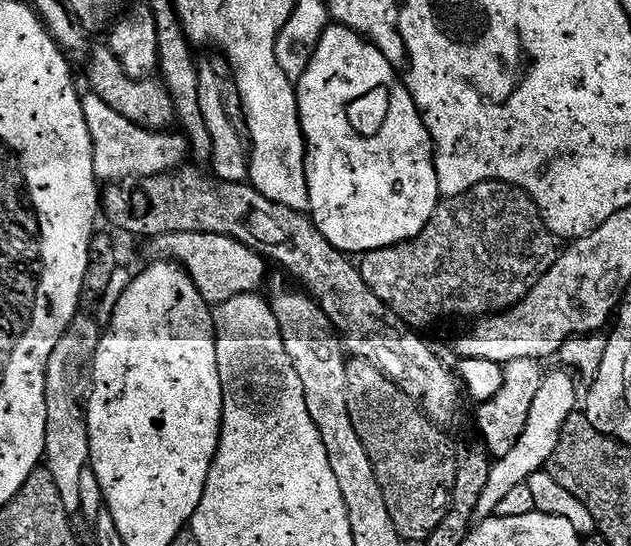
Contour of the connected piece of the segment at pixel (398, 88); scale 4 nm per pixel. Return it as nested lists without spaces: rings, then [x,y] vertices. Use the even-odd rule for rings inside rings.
[[[333,23],[322,34],[322,38],[318,42],[318,50],[314,50],[310,66],[306,66],[306,74],[302,74],[299,84],[296,85],[296,101],[300,111],[300,129],[304,132],[304,147],[306,149],[304,161],[306,162],[306,178],[310,190],[308,212],[312,221],[316,223],[317,230],[322,234],[322,238],[326,238],[326,242],[330,242],[330,246],[334,246],[345,254],[353,254],[352,252],[363,254],[370,250],[401,244],[404,240],[417,236],[428,225],[434,210],[442,199],[436,173],[434,145],[414,98],[400,81],[391,62],[378,51],[375,44],[371,40],[365,40],[354,29],[346,28],[343,24]]]

